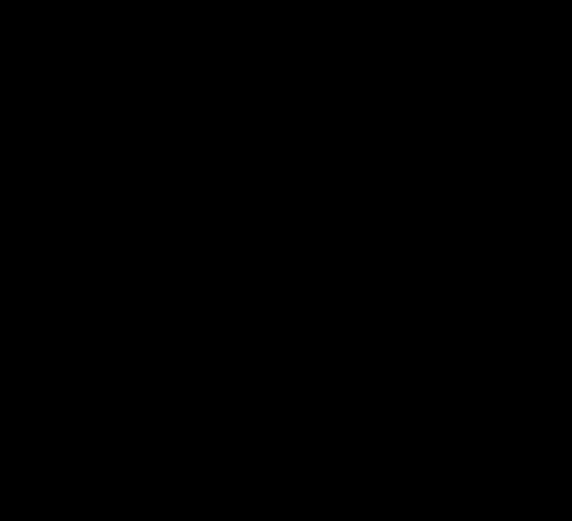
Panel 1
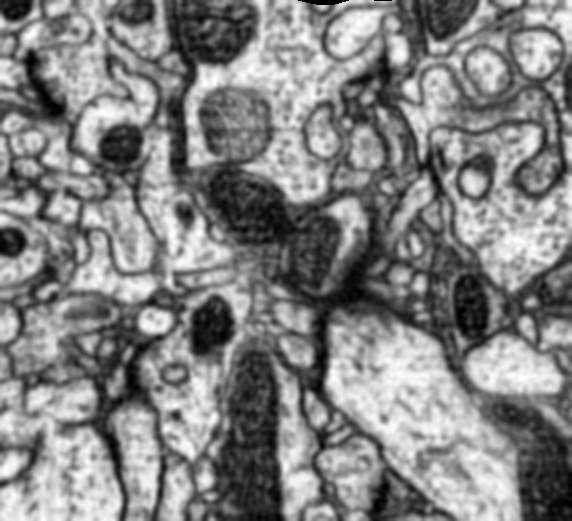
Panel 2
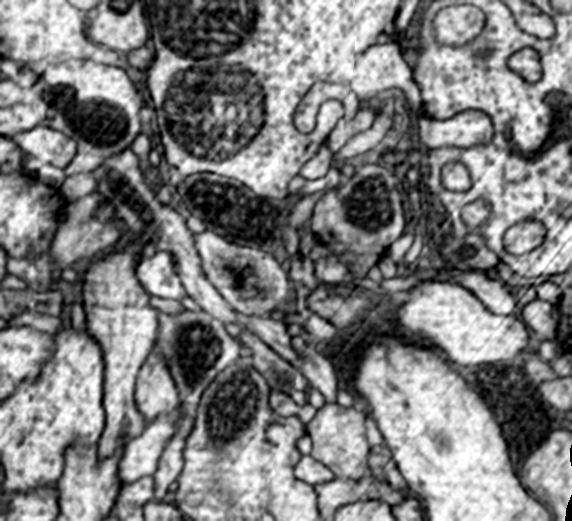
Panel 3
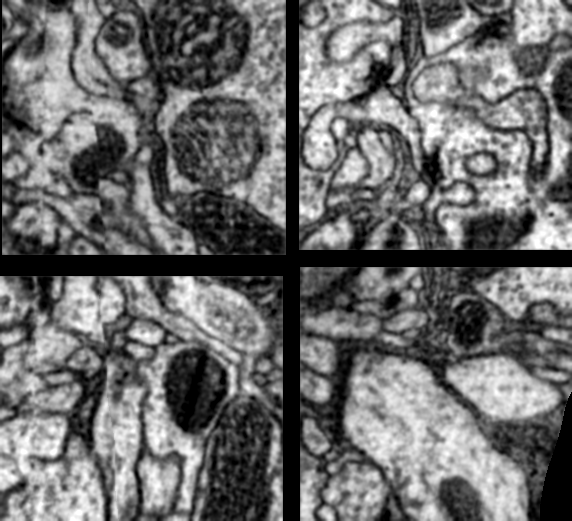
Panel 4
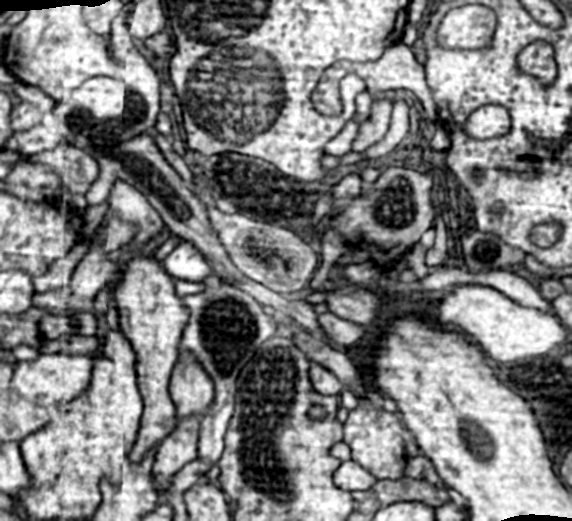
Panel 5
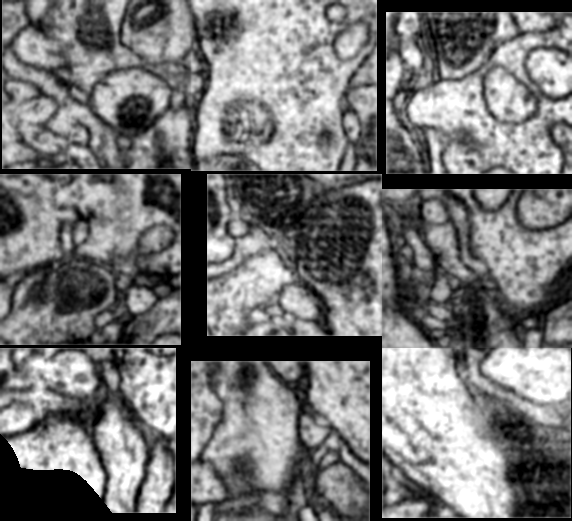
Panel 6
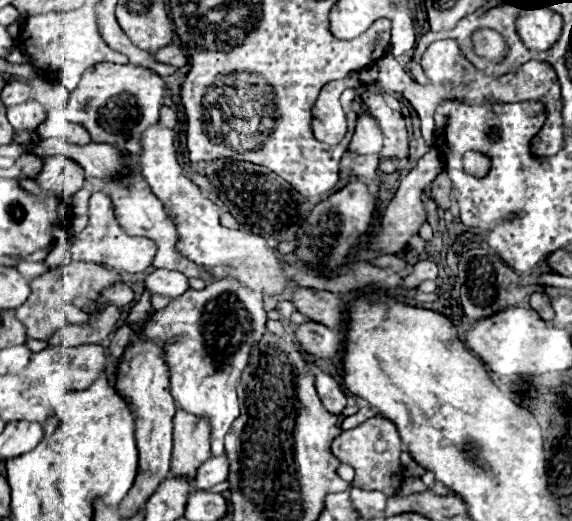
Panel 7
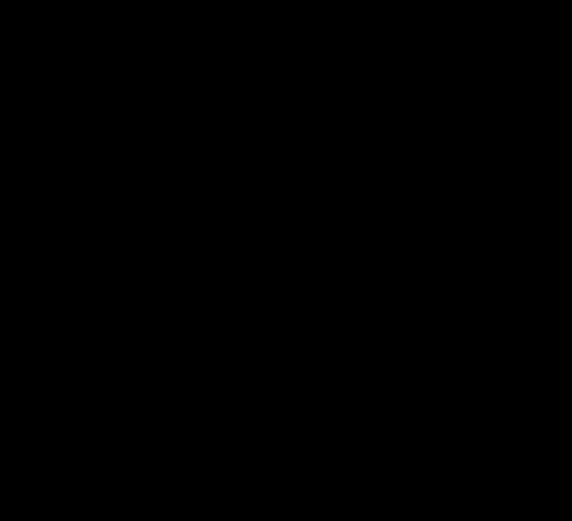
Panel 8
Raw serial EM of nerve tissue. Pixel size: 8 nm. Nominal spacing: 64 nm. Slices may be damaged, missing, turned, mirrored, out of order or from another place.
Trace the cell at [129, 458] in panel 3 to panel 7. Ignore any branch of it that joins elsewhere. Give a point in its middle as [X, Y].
[166, 507]

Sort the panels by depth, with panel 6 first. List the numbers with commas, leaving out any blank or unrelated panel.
6, 2, 7, 4, 5, 3

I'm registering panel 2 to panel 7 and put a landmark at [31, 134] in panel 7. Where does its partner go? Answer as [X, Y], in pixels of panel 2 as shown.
[31, 165]

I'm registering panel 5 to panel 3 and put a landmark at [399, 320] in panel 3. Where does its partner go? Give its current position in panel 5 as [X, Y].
[428, 321]

